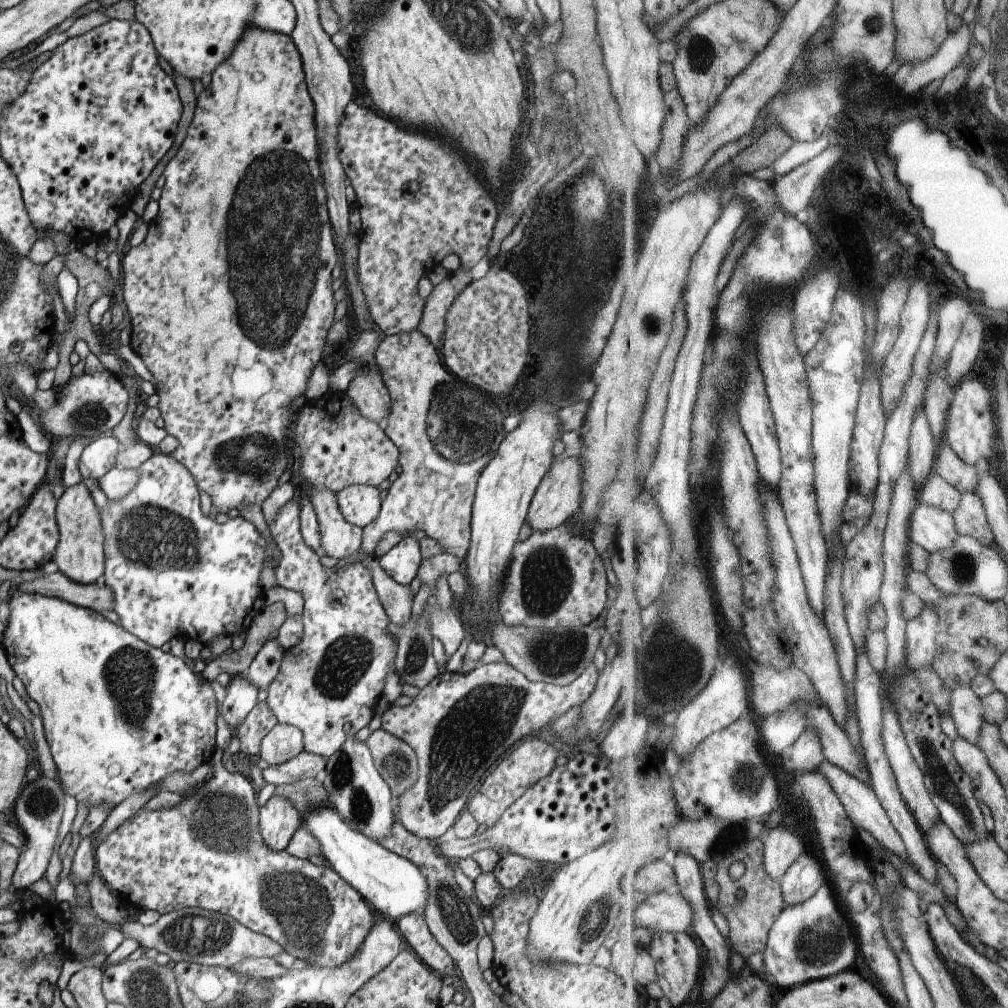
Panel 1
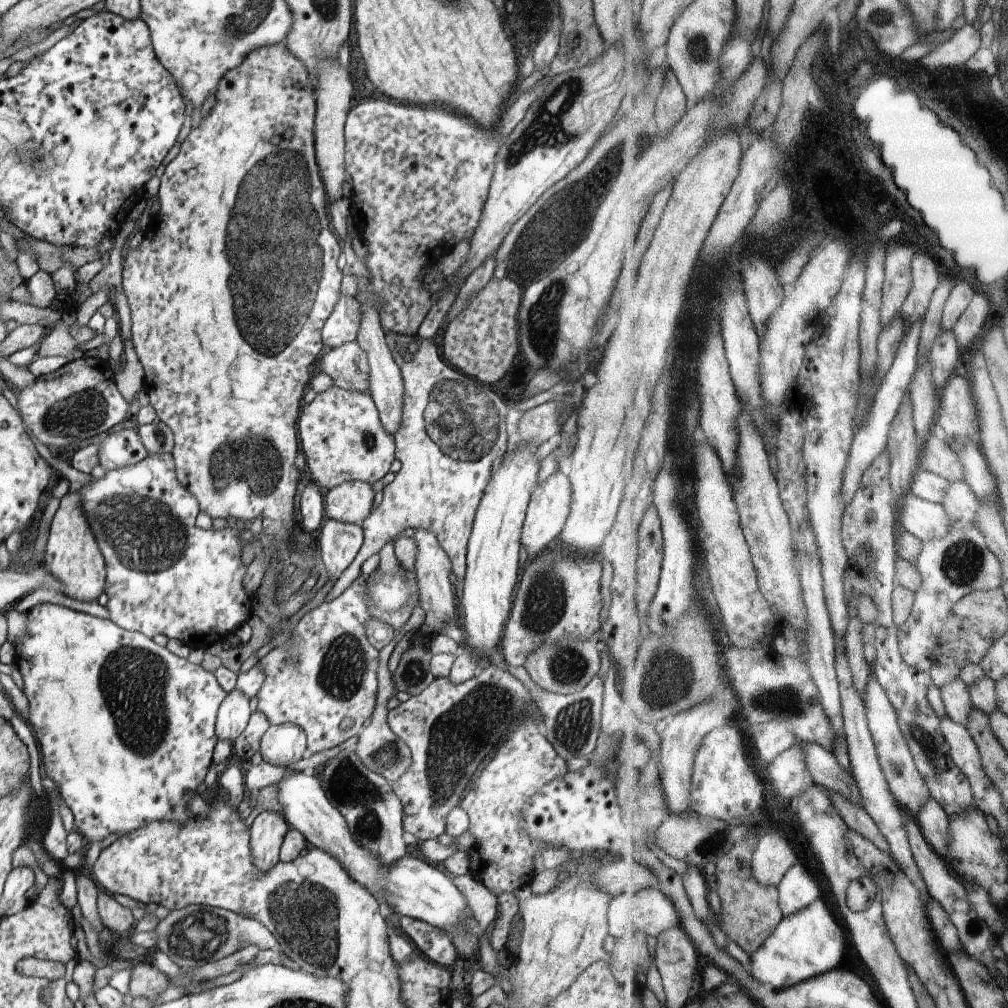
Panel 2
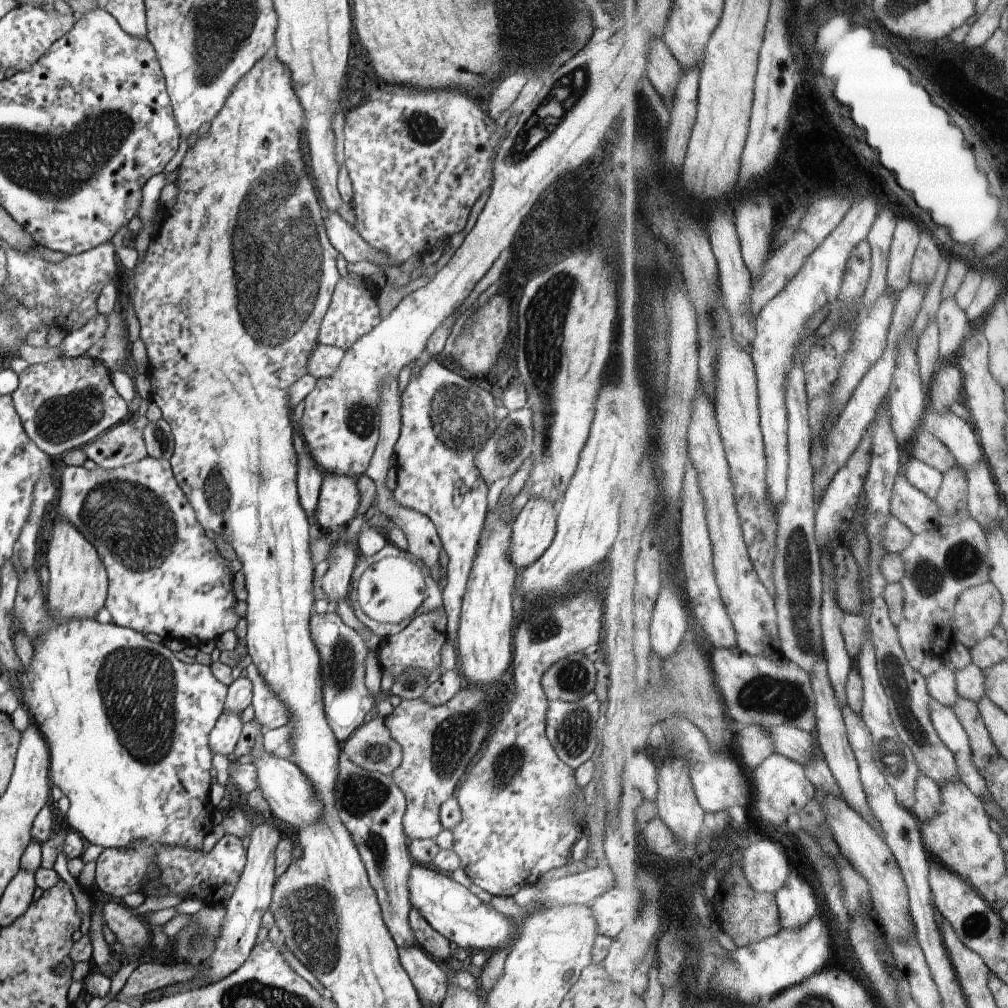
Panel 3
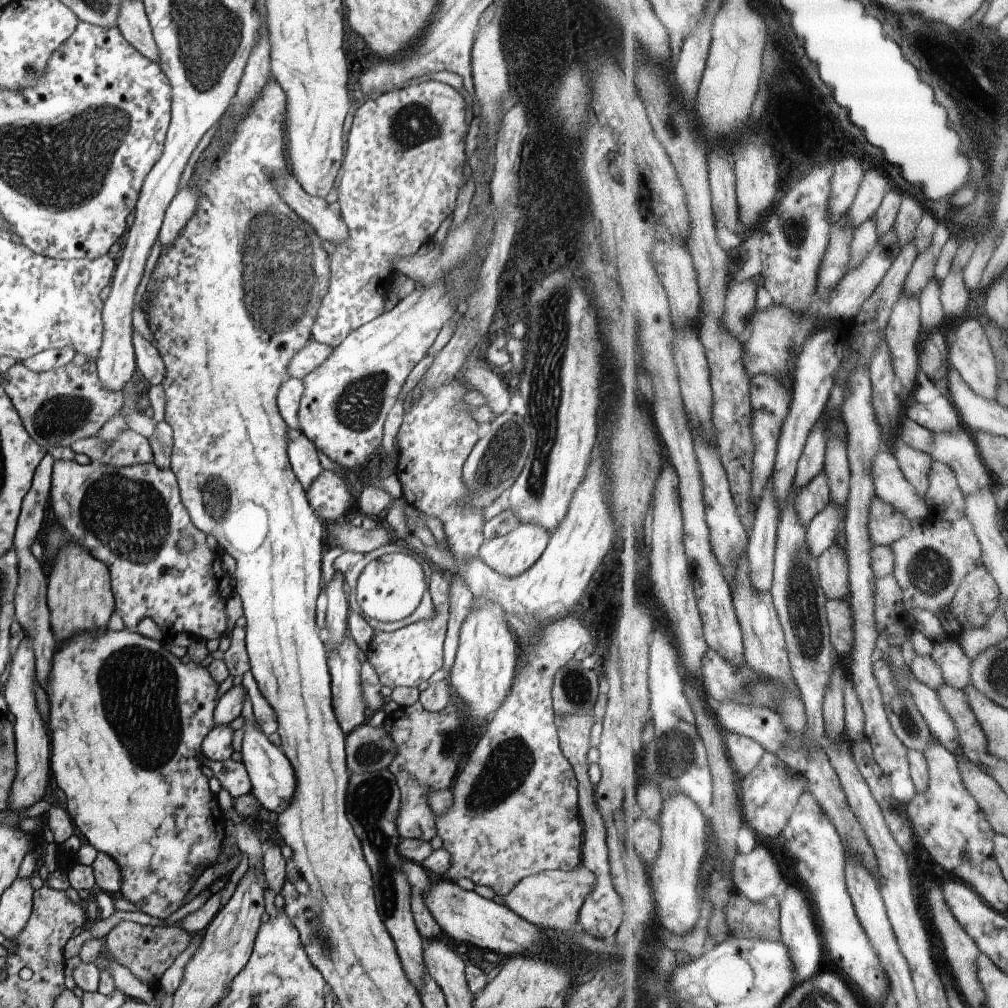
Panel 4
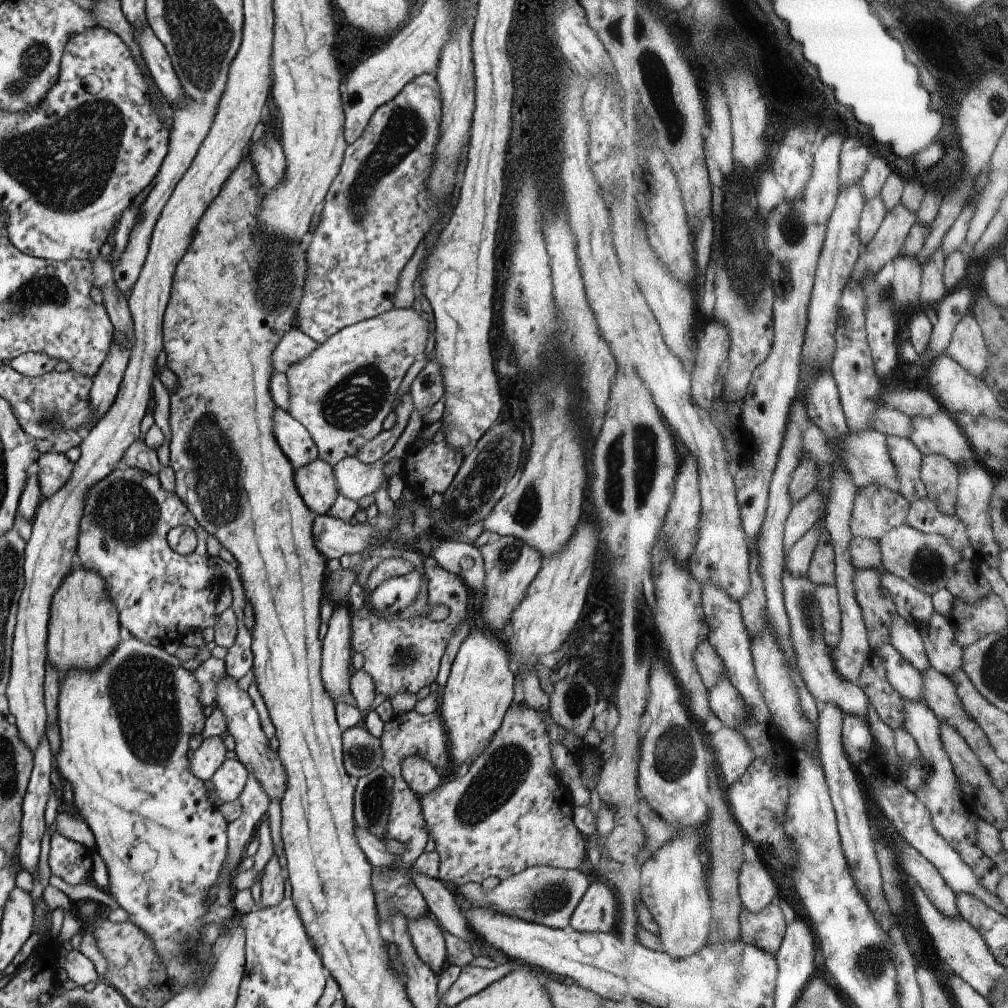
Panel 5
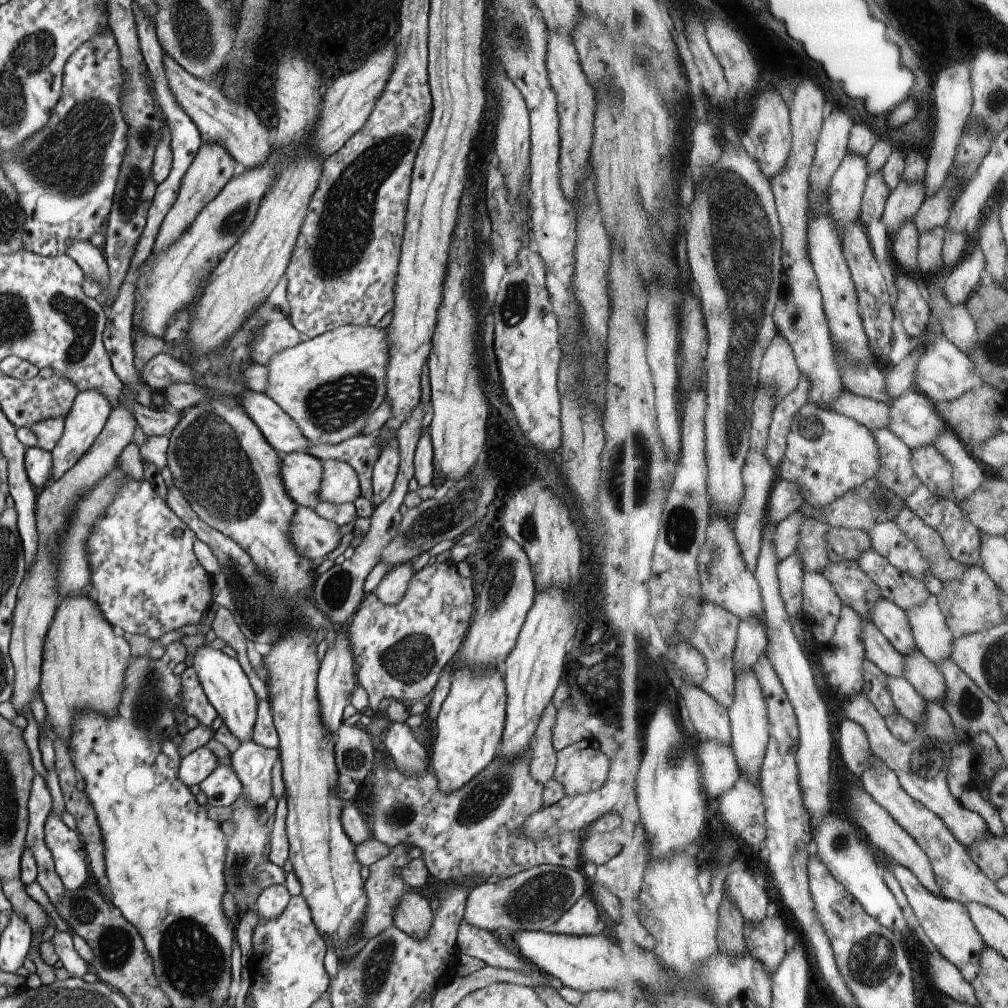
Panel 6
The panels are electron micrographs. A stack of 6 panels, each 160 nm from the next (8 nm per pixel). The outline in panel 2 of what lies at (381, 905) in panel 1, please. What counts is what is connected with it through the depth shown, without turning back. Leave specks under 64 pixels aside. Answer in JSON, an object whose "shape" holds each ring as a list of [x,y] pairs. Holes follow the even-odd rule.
{"shape":[[[292,772],[290,775],[282,779],[278,784],[279,803],[282,805],[283,817],[287,820],[288,826],[298,830],[307,842],[333,856],[343,867],[347,873],[358,883],[361,884],[384,908],[391,909],[400,917],[412,917],[424,922],[430,923],[433,927],[439,928],[441,931],[465,931],[472,927],[469,926],[469,920],[474,919],[472,912],[467,908],[467,902],[464,895],[455,887],[452,877],[449,876],[441,867],[436,864],[428,863],[419,855],[406,854],[396,863],[385,865],[374,853],[367,851],[366,847],[360,846],[351,835],[347,822],[338,812],[337,808],[326,798],[321,782],[318,780],[317,774],[307,776],[302,772]]]}

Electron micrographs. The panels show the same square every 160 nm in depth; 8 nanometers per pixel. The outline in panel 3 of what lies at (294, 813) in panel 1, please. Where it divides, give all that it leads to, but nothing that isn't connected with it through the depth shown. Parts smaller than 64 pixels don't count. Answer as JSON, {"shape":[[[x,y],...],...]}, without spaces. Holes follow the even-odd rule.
{"shape":[[[272,820],[265,821],[253,827],[250,837],[250,844],[246,850],[245,867],[241,877],[235,886],[233,895],[226,902],[226,914],[222,923],[220,936],[215,942],[215,950],[203,962],[203,972],[194,979],[210,977],[213,982],[228,976],[239,966],[242,966],[250,956],[251,950],[255,947],[258,930],[262,926],[262,917],[269,910],[272,898],[273,884],[277,878],[275,872],[275,850],[282,832],[272,823]]]}

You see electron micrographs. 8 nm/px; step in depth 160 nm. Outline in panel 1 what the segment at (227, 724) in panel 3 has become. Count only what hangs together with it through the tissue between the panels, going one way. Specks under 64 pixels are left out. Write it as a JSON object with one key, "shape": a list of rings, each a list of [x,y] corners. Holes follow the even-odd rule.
{"shape":[[[243,675],[231,677],[225,688],[226,697],[220,708],[224,720],[234,729],[245,720],[248,713],[257,705],[259,688],[249,683]]]}

